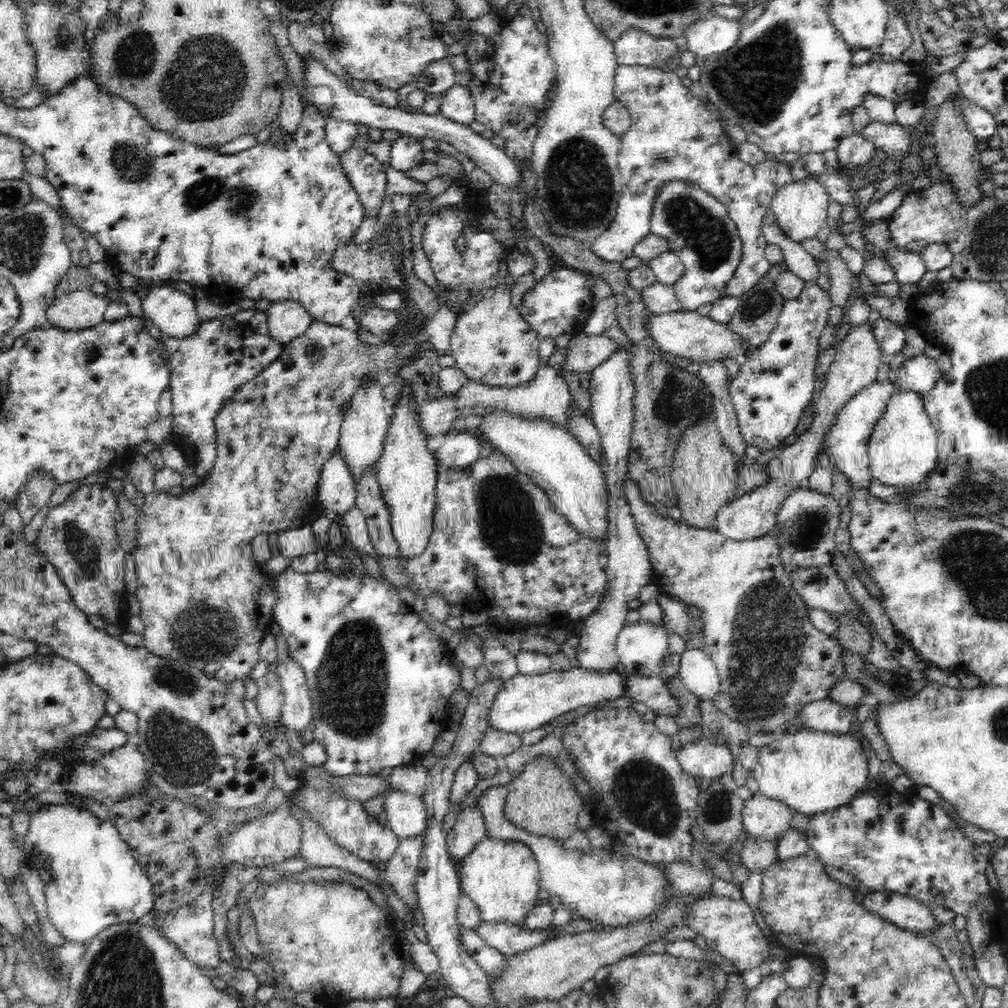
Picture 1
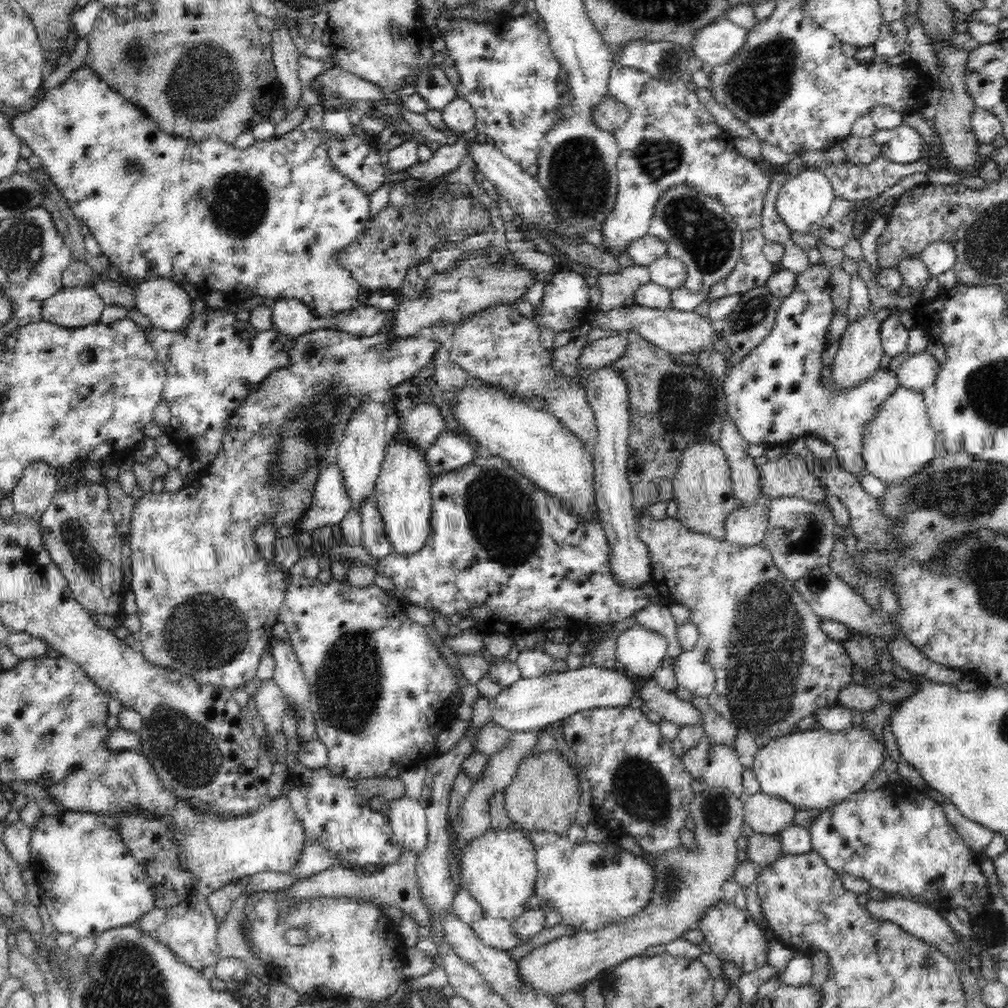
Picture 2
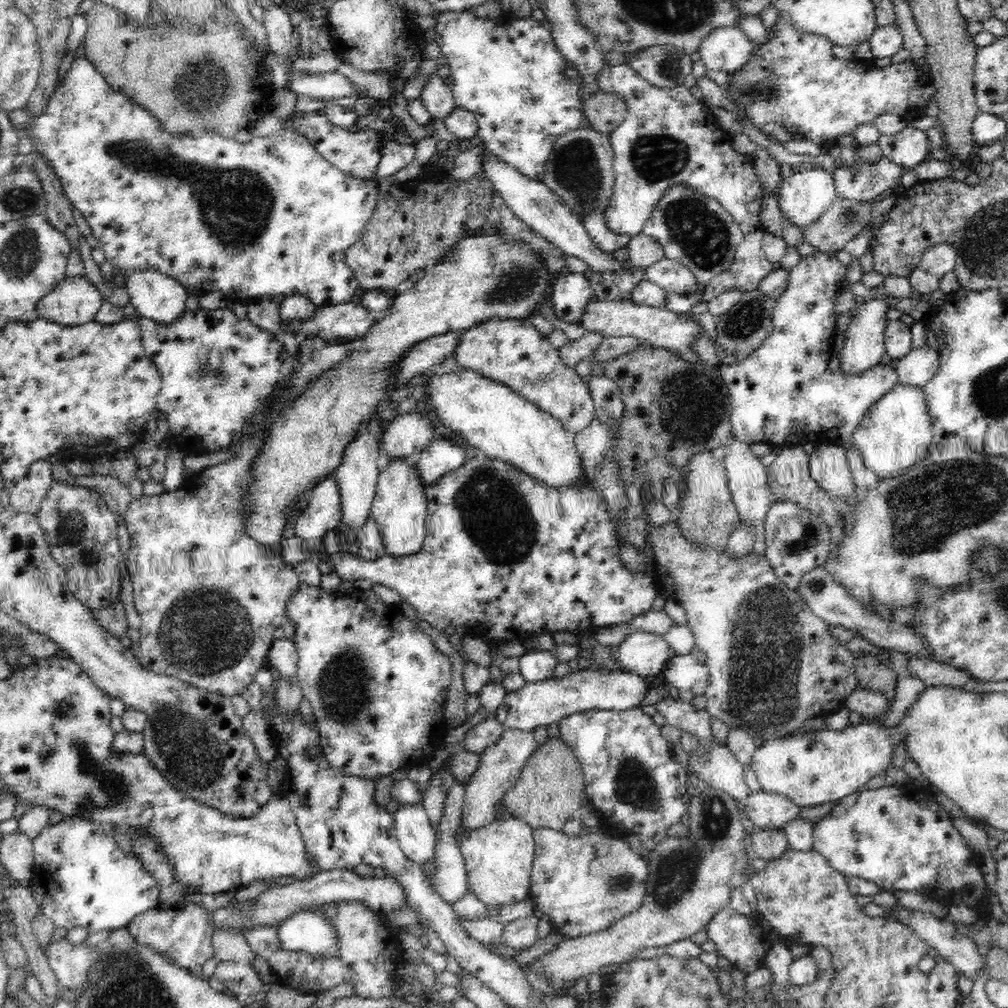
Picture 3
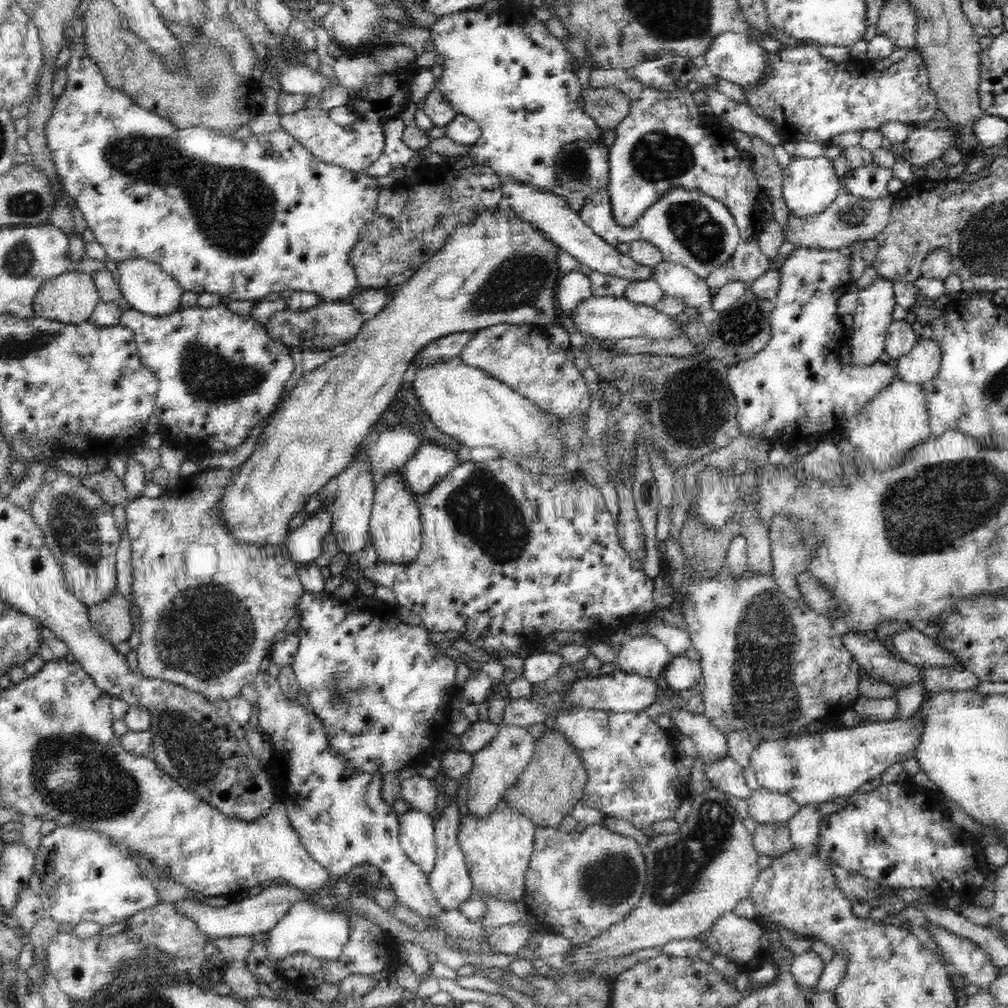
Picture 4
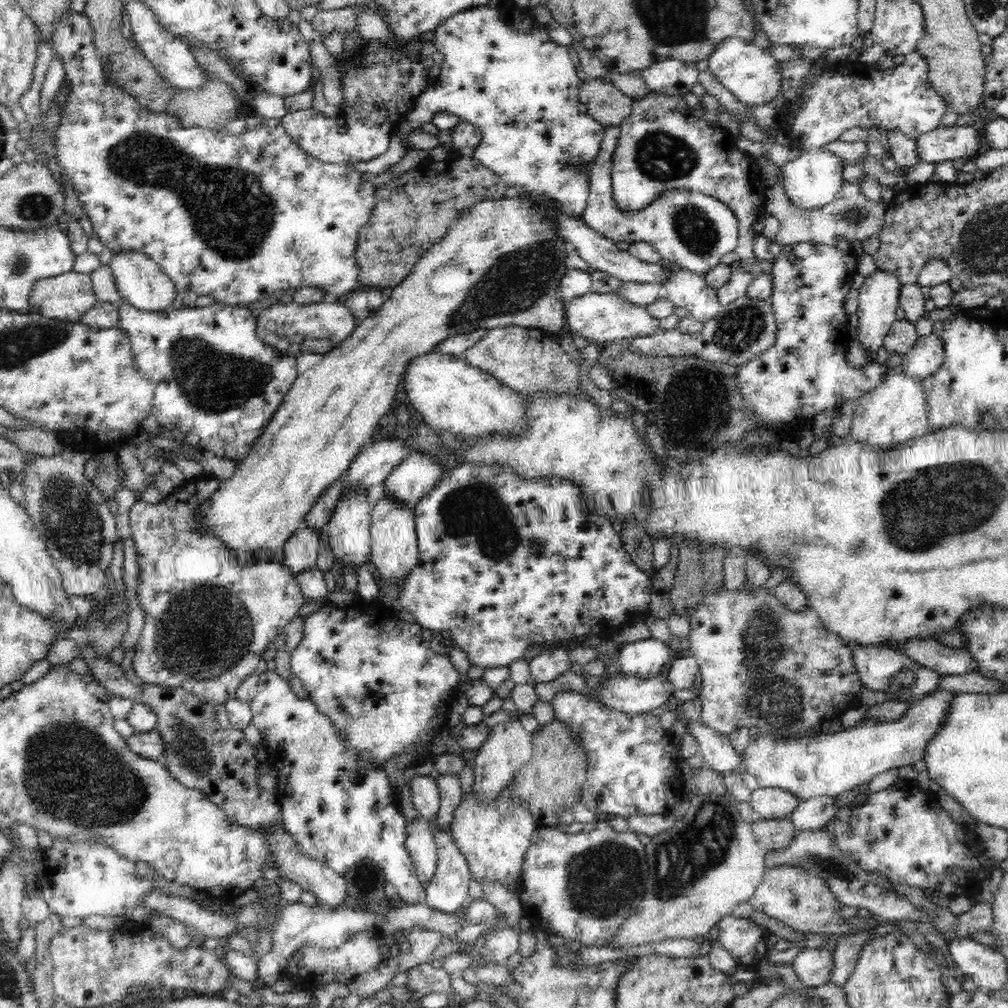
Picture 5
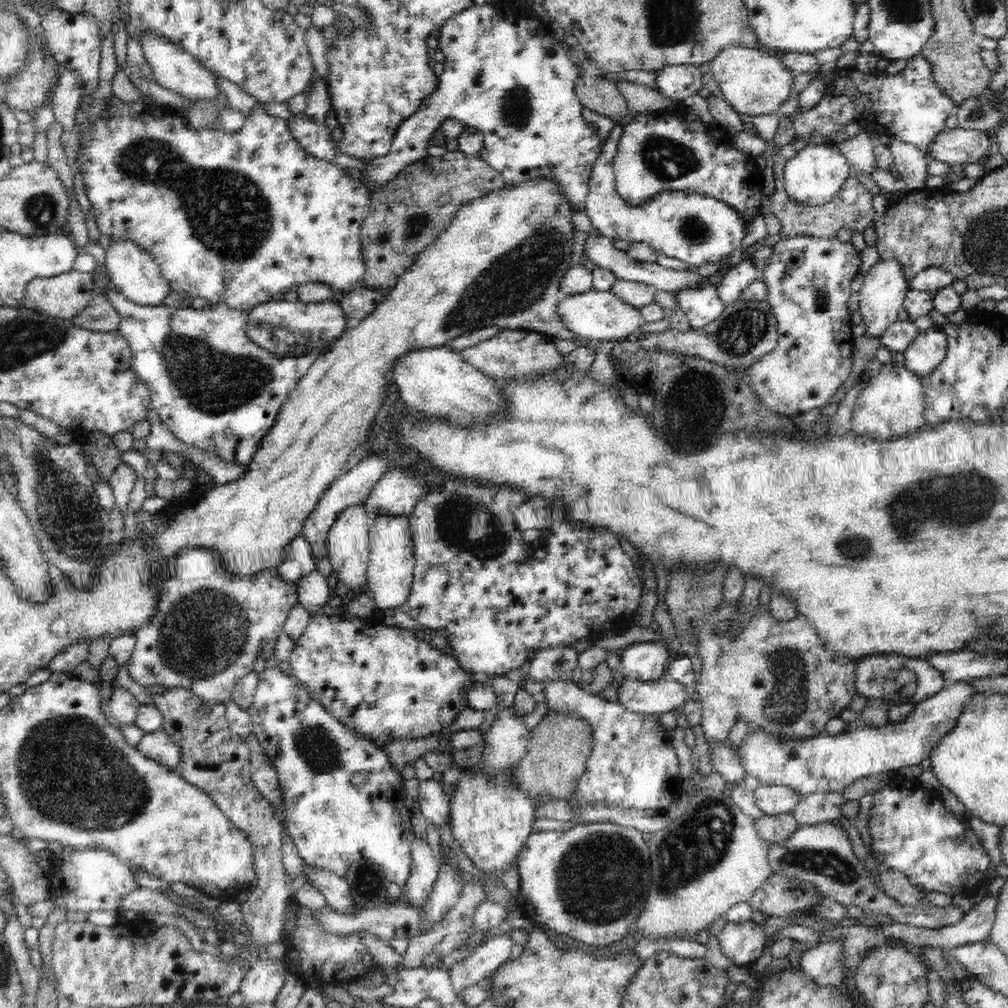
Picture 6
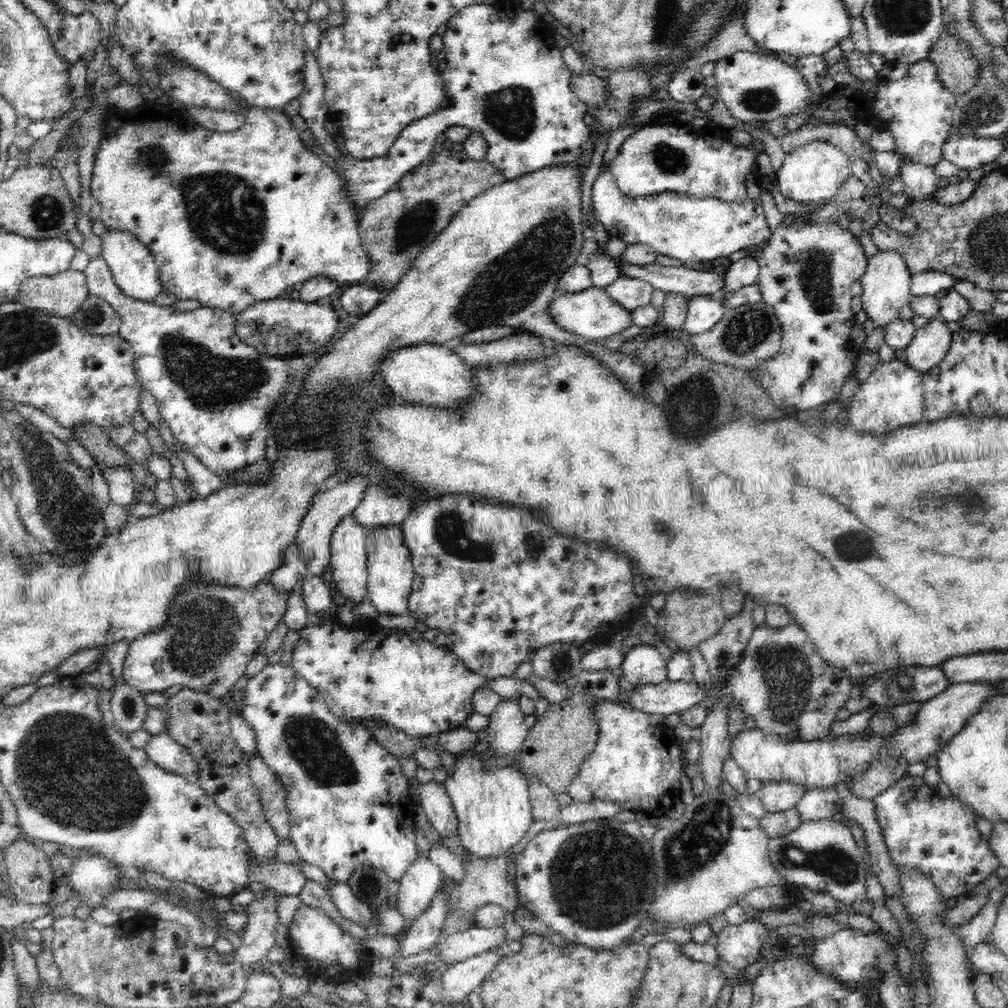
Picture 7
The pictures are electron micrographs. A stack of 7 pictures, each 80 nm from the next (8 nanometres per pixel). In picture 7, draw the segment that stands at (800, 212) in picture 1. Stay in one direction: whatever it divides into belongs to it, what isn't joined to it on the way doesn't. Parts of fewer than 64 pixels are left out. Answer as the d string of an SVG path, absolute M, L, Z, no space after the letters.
M814 140L788 152L782 166L775 172L774 180L780 192L789 200L822 206L834 198L850 177L850 159L846 153L826 140Z

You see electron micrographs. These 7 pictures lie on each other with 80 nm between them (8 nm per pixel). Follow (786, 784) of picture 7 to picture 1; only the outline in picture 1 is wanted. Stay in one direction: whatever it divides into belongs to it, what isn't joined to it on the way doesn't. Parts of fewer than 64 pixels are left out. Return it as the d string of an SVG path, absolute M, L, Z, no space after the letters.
M760 794L744 796L743 830L750 837L778 842L790 829L793 812L788 805Z

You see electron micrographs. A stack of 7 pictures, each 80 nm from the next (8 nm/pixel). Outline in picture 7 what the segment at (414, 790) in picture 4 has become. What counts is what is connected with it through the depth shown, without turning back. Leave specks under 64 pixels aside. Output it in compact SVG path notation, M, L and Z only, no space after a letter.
M432 780L422 784L419 790L418 805L425 811L434 831L441 838L458 836L458 819L443 784Z

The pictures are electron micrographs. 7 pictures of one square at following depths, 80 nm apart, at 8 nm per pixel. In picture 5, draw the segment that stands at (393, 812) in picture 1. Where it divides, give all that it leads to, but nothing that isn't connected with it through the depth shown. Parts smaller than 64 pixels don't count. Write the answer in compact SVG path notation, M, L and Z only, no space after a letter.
M423 817L416 820L409 819L406 845L408 855L416 868L416 875L422 881L425 890L437 866L437 847L429 820Z

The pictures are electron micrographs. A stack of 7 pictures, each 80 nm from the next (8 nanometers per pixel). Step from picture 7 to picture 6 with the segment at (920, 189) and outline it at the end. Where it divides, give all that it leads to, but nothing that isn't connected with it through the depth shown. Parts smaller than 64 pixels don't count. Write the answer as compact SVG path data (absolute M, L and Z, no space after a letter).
M890 135L889 149L893 158L893 165L898 169L902 180L908 190L918 190L926 187L926 158L921 154L916 145L912 146L896 135Z

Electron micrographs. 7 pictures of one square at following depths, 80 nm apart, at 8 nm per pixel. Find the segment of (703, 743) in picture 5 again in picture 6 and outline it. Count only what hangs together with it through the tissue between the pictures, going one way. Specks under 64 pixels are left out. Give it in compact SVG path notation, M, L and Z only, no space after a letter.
M714 741L709 748L709 753L712 771L721 774L726 783L740 784L746 771L736 754L736 749L727 743Z

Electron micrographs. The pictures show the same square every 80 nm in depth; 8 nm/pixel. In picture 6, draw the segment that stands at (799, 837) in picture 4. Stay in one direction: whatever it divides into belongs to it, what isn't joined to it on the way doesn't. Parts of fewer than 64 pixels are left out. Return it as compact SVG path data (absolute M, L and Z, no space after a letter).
M816 792L802 795L794 807L794 819L799 827L837 822L848 811L848 805L840 793Z

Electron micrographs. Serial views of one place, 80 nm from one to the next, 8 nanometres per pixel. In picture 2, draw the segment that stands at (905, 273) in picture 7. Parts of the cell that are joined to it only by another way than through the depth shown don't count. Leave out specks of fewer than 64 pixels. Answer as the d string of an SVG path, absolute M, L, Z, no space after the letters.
M869 311L869 314L857 322L850 323L836 344L839 350L833 362L831 376L832 385L836 385L836 389L852 389L853 386L869 380L879 370L880 359L885 353L880 337L882 322L876 319L875 314L875 311Z

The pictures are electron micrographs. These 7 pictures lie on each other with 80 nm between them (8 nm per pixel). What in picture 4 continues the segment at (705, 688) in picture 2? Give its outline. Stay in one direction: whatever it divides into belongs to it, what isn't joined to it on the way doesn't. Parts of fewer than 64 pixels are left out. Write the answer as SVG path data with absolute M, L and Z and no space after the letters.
M692 654L673 657L663 672L663 681L670 691L688 690L703 681L701 664Z

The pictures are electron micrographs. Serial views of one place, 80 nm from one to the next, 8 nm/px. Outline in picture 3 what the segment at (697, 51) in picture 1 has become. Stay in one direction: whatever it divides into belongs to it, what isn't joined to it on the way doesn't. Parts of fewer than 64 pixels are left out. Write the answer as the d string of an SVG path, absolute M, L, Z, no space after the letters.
M720 27L704 38L698 51L708 69L734 75L752 62L755 46L739 27Z

